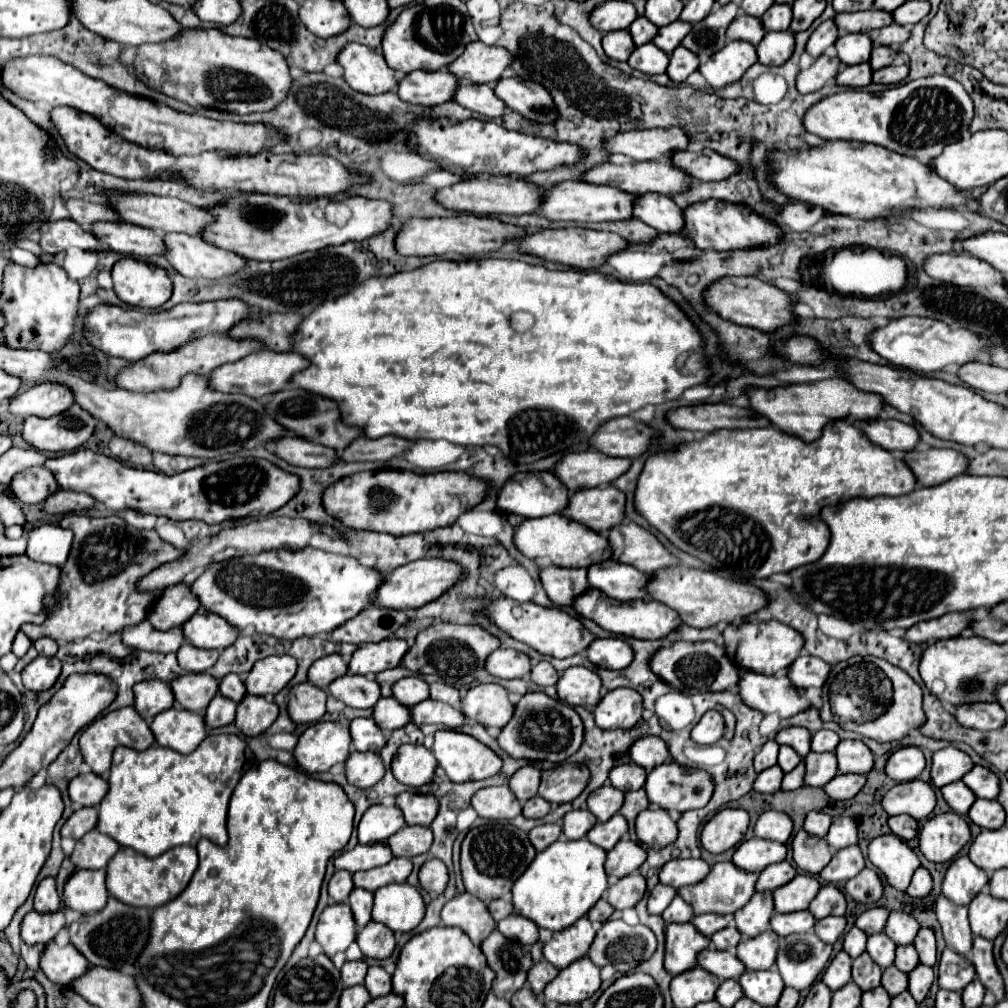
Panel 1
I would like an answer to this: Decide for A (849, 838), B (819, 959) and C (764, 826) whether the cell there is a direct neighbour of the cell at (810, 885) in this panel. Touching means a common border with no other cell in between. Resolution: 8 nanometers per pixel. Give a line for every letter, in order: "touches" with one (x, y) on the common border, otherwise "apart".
A: apart
B: apart
C: apart

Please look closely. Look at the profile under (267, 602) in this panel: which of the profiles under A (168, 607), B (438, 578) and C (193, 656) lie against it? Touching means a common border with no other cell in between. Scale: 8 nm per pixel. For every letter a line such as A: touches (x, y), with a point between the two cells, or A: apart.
A: touches (195, 595)
B: touches (378, 589)
C: apart

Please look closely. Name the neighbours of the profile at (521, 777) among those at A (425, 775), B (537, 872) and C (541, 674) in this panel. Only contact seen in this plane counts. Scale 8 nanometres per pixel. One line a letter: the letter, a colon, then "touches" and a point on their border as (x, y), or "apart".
A: apart
B: apart
C: apart

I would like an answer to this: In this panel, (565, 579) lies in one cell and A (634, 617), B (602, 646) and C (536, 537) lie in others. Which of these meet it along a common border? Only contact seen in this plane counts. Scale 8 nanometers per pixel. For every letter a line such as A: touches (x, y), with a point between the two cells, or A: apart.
A: touches (580, 595)
B: apart
C: touches (568, 567)

